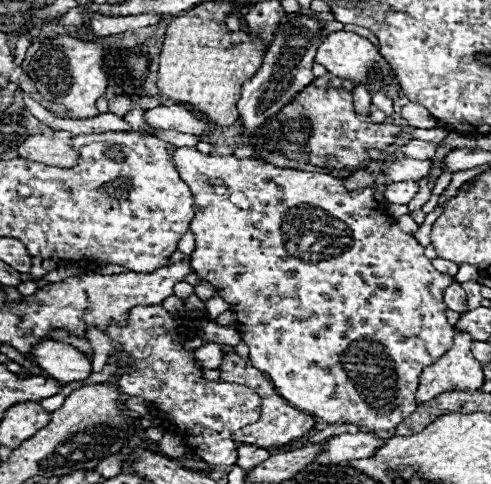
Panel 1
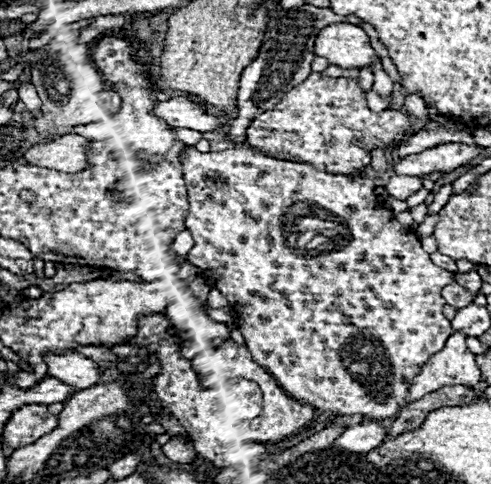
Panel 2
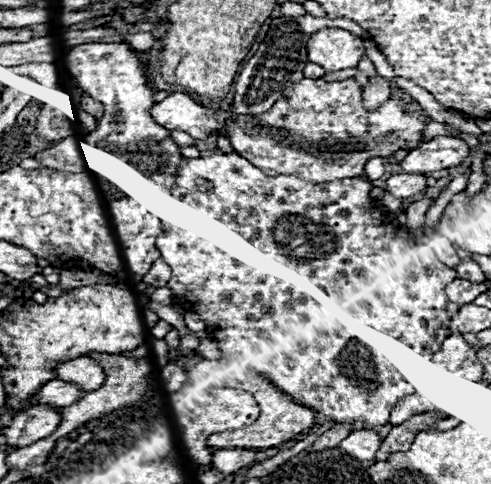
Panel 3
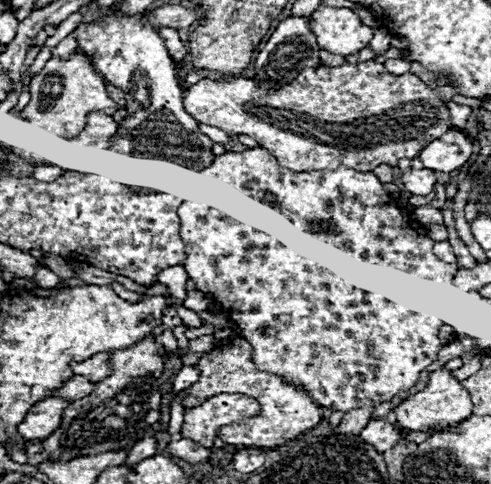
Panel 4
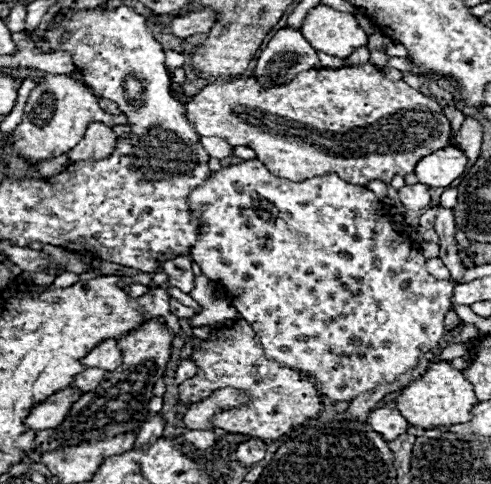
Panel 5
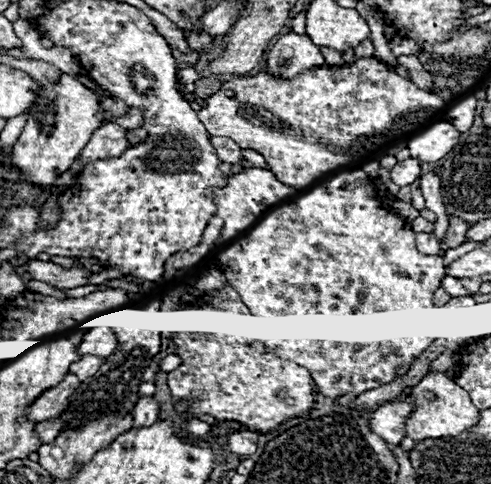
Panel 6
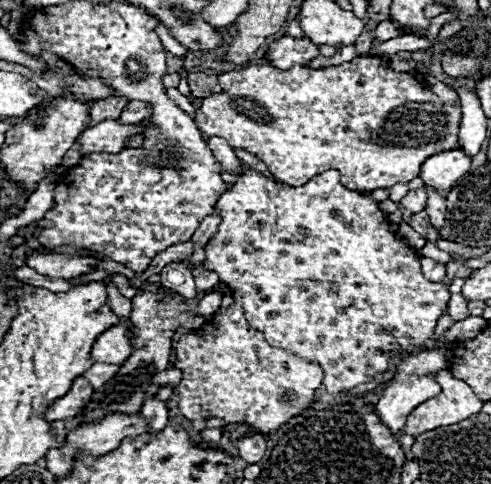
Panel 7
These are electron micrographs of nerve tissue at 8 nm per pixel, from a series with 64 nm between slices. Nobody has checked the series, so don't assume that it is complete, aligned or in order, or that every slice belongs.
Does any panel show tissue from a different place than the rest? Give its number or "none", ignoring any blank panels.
none

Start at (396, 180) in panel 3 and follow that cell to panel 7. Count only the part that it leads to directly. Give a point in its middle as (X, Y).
(415, 201)

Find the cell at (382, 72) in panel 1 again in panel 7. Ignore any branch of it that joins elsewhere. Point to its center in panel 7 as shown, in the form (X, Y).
(323, 22)

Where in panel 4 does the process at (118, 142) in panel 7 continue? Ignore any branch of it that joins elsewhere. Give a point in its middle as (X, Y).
(96, 137)

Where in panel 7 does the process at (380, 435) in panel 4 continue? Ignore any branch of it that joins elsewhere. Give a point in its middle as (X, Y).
(411, 385)

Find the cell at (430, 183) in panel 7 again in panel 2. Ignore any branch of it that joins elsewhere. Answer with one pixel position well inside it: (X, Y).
(445, 158)

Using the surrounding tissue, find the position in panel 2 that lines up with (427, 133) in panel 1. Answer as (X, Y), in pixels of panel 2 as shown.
(425, 128)

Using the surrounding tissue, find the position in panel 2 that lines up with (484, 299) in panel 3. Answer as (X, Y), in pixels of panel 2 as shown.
(481, 303)

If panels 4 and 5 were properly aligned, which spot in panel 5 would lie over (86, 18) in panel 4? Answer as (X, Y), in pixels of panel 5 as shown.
(81, 31)

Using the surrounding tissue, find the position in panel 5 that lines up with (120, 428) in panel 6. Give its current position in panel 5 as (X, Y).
(128, 436)

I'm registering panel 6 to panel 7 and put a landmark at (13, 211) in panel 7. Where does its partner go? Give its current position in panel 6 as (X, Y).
(23, 224)

